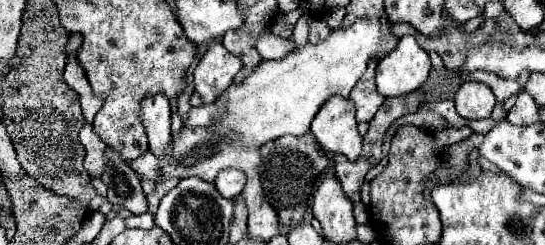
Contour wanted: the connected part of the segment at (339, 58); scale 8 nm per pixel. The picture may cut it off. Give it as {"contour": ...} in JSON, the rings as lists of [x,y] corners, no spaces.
{"contour":[[[358,18],[350,28],[332,30],[320,44],[306,44],[282,60],[266,60],[240,84],[230,86],[220,98],[228,102],[228,114],[214,124],[224,134],[240,134],[246,146],[262,146],[286,134],[306,134],[312,118],[332,96],[350,98],[358,78],[366,72],[370,58],[376,62],[394,48],[382,44],[382,22],[378,18]]]}

